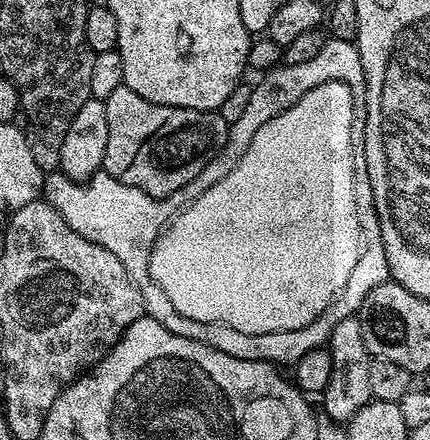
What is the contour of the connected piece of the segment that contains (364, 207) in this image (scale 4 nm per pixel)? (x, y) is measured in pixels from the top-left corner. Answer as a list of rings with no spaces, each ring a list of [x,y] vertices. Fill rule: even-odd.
[[[328,38],[321,45],[321,53],[312,57],[309,61],[301,61],[301,65],[293,65],[284,62],[278,67],[272,67],[262,76],[258,84],[252,86],[249,105],[245,105],[241,117],[233,121],[227,128],[227,140],[221,145],[221,153],[189,181],[189,185],[182,186],[168,198],[150,197],[144,190],[134,189],[117,181],[110,174],[100,171],[85,184],[79,184],[62,173],[51,173],[44,178],[42,198],[50,207],[56,207],[61,217],[74,232],[81,234],[86,240],[93,241],[109,250],[117,257],[117,261],[125,268],[129,279],[133,281],[141,293],[144,314],[151,319],[156,319],[169,333],[177,333],[177,337],[189,337],[189,341],[201,341],[201,345],[209,345],[209,349],[218,349],[220,353],[226,353],[229,357],[238,357],[241,361],[265,361],[276,365],[293,365],[309,353],[309,349],[317,349],[324,346],[330,339],[333,329],[341,325],[341,321],[352,318],[358,312],[361,301],[369,297],[369,289],[377,289],[377,285],[388,282],[391,270],[389,261],[385,261],[385,245],[381,237],[381,225],[375,212],[373,201],[373,189],[369,185],[369,173],[363,169],[356,174],[353,181],[353,193],[357,201],[357,221],[359,232],[363,235],[363,248],[359,251],[357,265],[353,265],[353,273],[349,273],[349,281],[345,289],[337,298],[329,304],[317,317],[317,321],[309,321],[305,329],[289,329],[281,333],[265,333],[254,335],[253,333],[241,333],[241,329],[233,329],[229,325],[210,323],[209,321],[193,321],[193,317],[181,317],[177,309],[173,309],[169,297],[162,292],[161,287],[152,281],[149,273],[149,257],[152,246],[160,231],[183,209],[188,203],[193,202],[198,195],[209,185],[217,185],[221,177],[226,177],[233,170],[233,165],[241,161],[241,153],[249,149],[249,141],[257,134],[257,129],[265,125],[265,121],[273,121],[277,113],[285,113],[309,89],[317,89],[317,85],[325,85],[329,81],[341,81],[347,83],[353,93],[355,102],[355,116],[353,117],[353,129],[351,130],[351,149],[355,152],[356,164],[362,165],[365,161],[365,117],[367,116],[367,90],[365,89],[365,69],[361,65],[358,46],[350,39]]]

